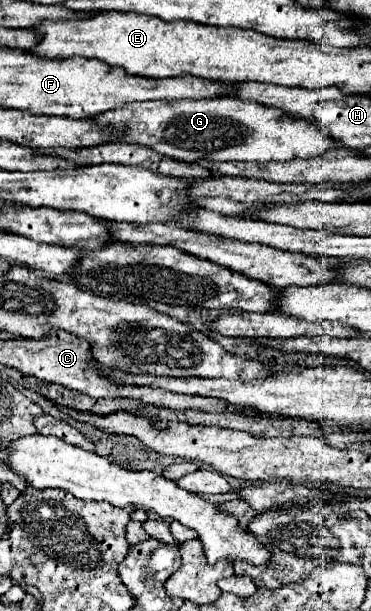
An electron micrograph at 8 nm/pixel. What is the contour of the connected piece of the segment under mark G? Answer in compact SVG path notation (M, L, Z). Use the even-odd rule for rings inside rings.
M233 97L203 99L203 101L145 101L133 103L123 111L107 111L107 115L95 117L99 123L127 123L131 135L127 143L139 143L151 147L157 153L171 155L177 161L289 161L311 159L331 149L331 135L321 131L315 123L287 115L277 107L267 107L255 101L243 101Z

